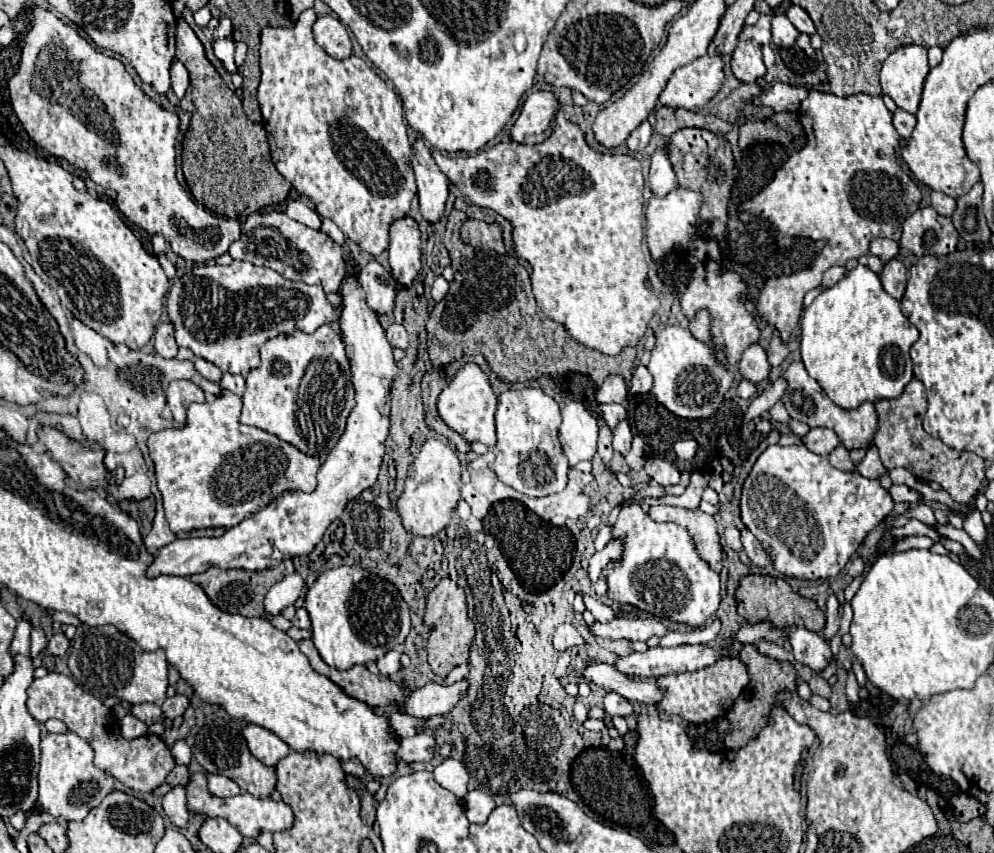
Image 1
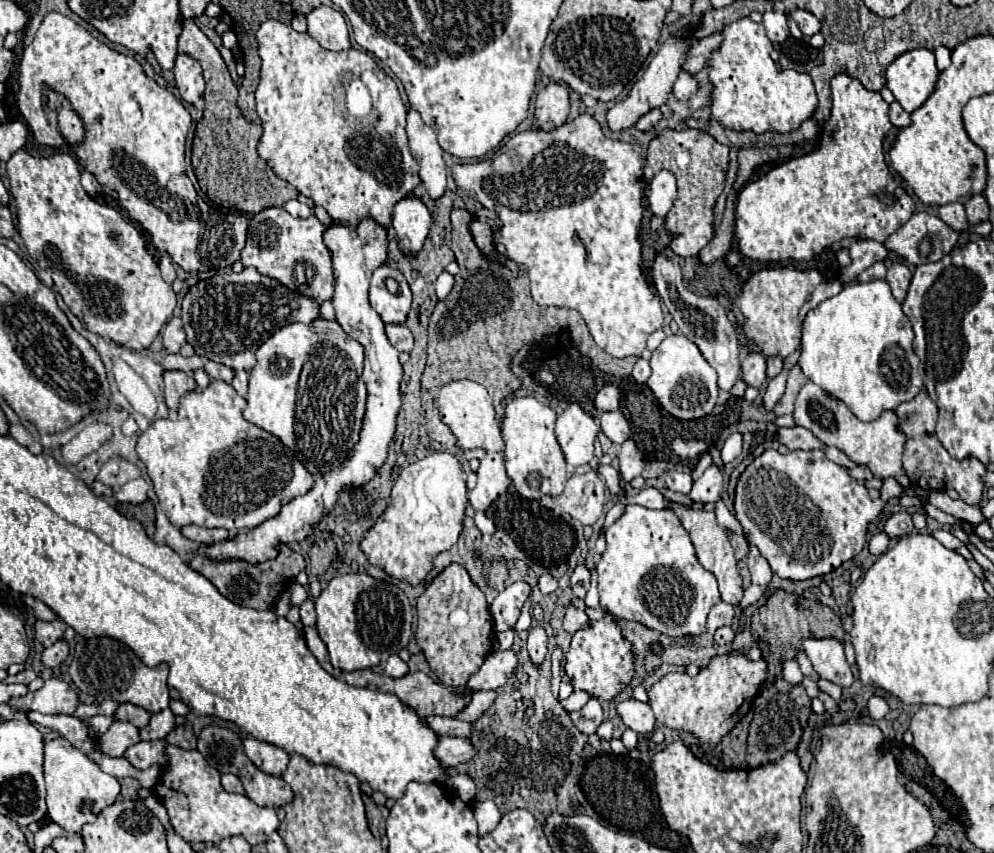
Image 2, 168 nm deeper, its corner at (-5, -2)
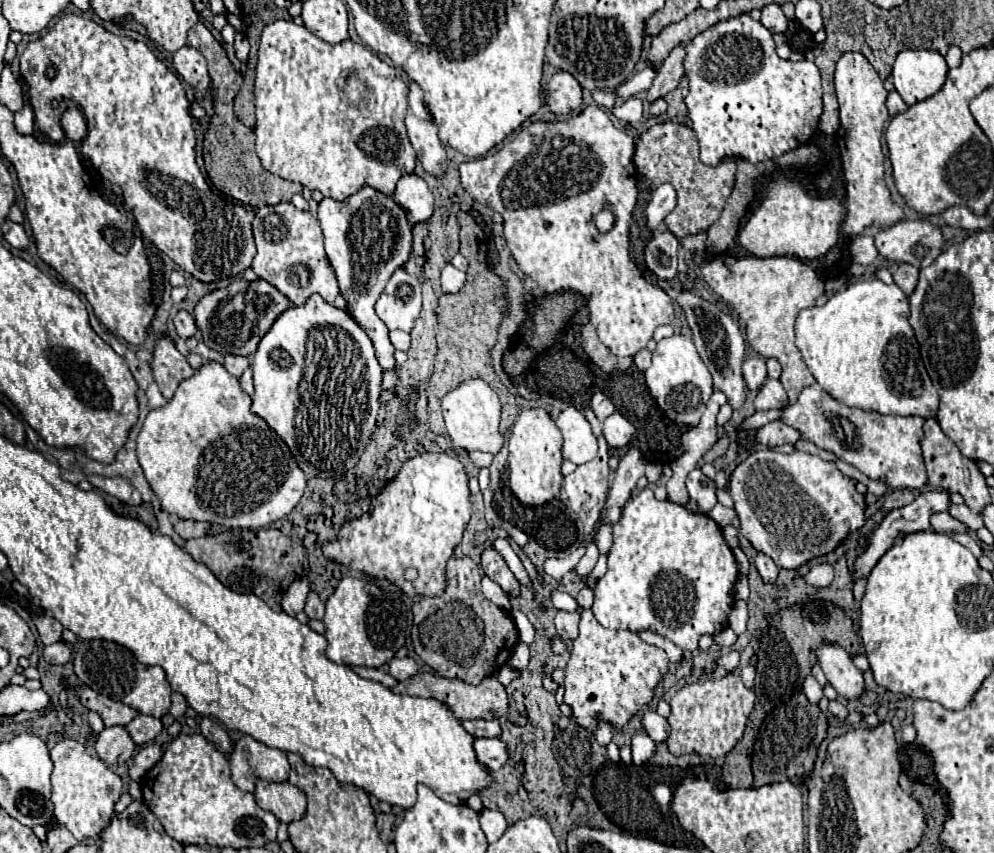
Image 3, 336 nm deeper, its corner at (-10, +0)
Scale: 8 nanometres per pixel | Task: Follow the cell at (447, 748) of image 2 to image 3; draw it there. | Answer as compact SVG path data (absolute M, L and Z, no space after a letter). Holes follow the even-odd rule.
M477 738L475 740L475 752L479 762L483 762L489 770L499 770L507 762L507 746L499 738Z

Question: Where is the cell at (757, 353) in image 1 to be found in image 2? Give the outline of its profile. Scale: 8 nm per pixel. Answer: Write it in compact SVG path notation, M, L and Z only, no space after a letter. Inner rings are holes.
M750 352L742 362L742 380L748 386L760 388L768 376L766 376L766 356L762 352Z

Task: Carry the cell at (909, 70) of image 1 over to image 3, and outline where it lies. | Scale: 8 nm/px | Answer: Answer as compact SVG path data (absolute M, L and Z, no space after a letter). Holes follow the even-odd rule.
M903 50L893 64L893 84L907 106L927 100L947 78L945 58L935 50Z

